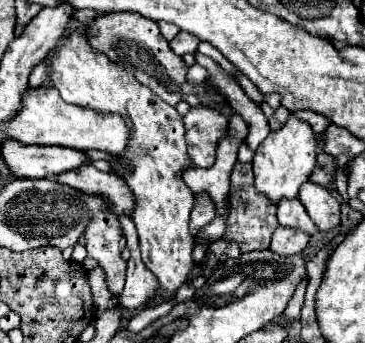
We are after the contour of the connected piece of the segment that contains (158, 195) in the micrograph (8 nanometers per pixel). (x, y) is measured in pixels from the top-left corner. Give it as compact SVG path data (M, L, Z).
M87 28L71 30L65 36L61 48L57 48L49 56L49 78L65 102L93 108L93 110L103 112L103 114L113 112L113 114L119 114L125 118L125 122L131 130L131 142L129 142L127 152L121 158L133 168L131 176L125 176L125 182L129 184L129 188L133 190L135 200L137 200L137 206L135 206L131 218L133 218L137 232L139 232L141 260L147 266L147 270L151 270L157 276L159 286L167 294L175 296L177 288L187 282L191 270L195 268L195 262L191 256L193 246L195 246L195 238L189 232L189 212L193 208L193 192L191 192L191 188L185 186L185 182L181 178L183 172L189 168L195 168L195 164L191 162L191 158L187 158L183 116L173 106L163 102L151 88L137 82L137 78L131 72L125 72L121 66L113 64L107 56L93 52L93 48L87 40Z

